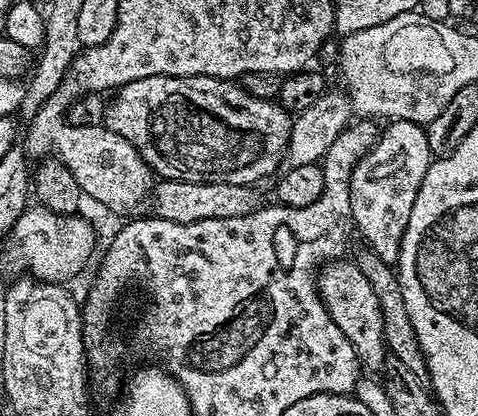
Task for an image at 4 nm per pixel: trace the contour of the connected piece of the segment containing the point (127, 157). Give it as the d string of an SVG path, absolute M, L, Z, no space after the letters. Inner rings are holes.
M56 90L55 92L51 92L51 96L48 98L48 100L45 101L45 103L42 104L36 116L28 121L27 126L29 126L29 131L27 131L26 134L24 131L23 149L26 155L28 155L28 157L33 160L41 160L44 159L46 156L52 156L54 159L56 159L56 161L60 162L62 166L68 168L68 170L71 172L71 176L75 176L75 184L79 184L79 188L81 189L82 195L84 195L84 197L88 199L88 201L90 198L91 201L98 202L98 204L101 206L106 206L106 208L109 209L111 213L113 214L130 213L129 215L132 215L134 212L137 212L137 211L132 212L132 210L139 209L140 206L144 204L144 202L146 205L147 199L150 197L150 195L152 195L153 187L155 185L155 175L153 173L152 168L149 167L147 163L144 162L144 160L142 160L142 157L139 156L139 154L135 151L135 148L133 148L132 145L127 142L127 140L124 140L123 136L119 136L117 132L111 132L110 129L107 129L104 126L98 126L98 128L95 130L91 130L92 128L74 128L69 123L66 114L66 111L68 111L69 109L70 106L65 103L65 98L61 98L61 94L58 90Z

